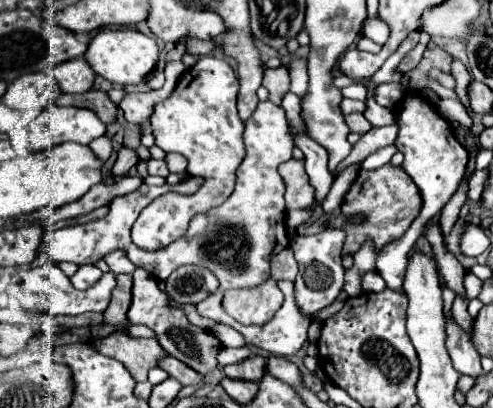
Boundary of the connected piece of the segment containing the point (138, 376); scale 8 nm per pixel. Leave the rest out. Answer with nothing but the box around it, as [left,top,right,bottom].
[93,330,167,383]

